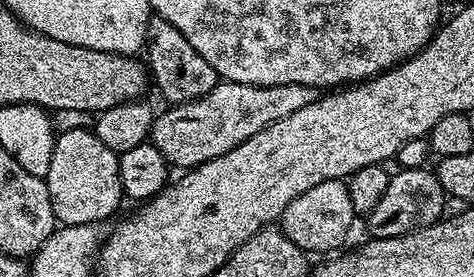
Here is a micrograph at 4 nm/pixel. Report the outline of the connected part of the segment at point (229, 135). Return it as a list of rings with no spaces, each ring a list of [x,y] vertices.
[[[231,80],[219,82],[210,93],[196,100],[167,107],[167,112],[159,111],[154,117],[149,143],[164,154],[167,164],[182,168],[178,170],[189,170],[212,158],[220,158],[220,154],[228,154],[228,150],[240,146],[252,134],[260,134],[272,122],[280,122],[280,118],[288,118],[288,114],[296,114],[296,110],[304,110],[304,106],[312,106],[319,99],[319,89],[303,84],[265,88]]]

